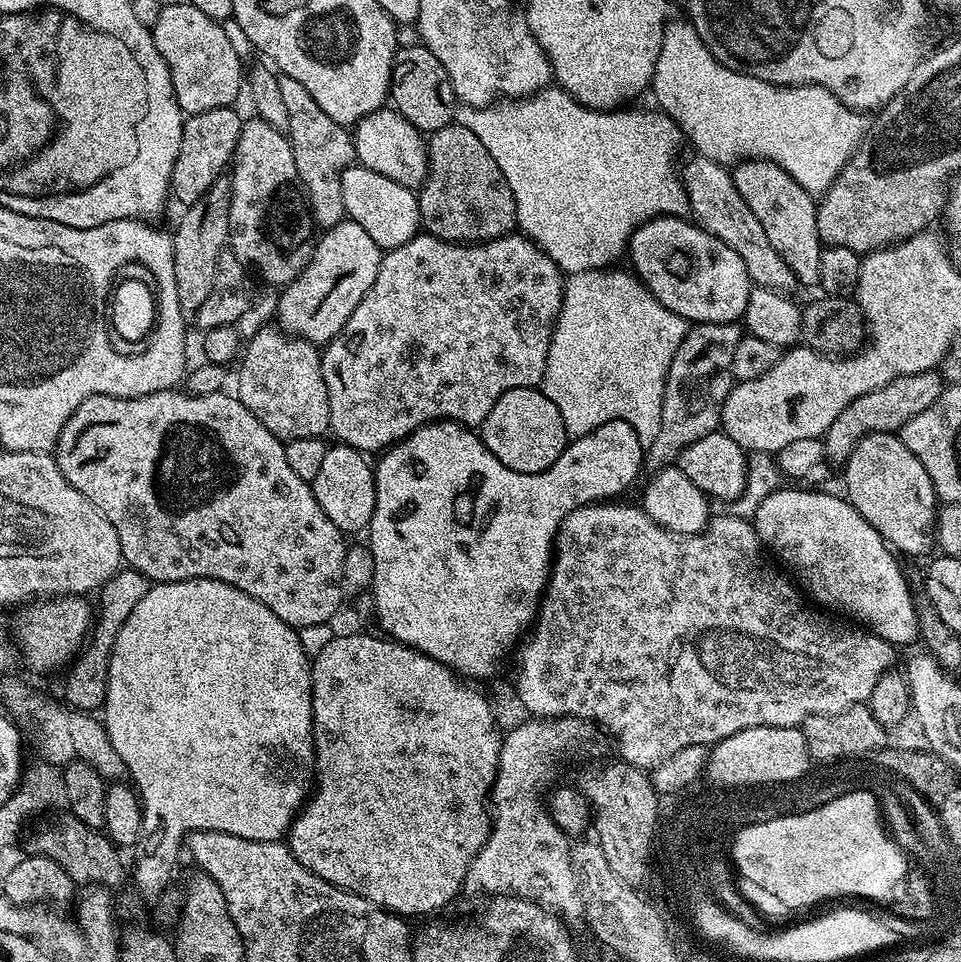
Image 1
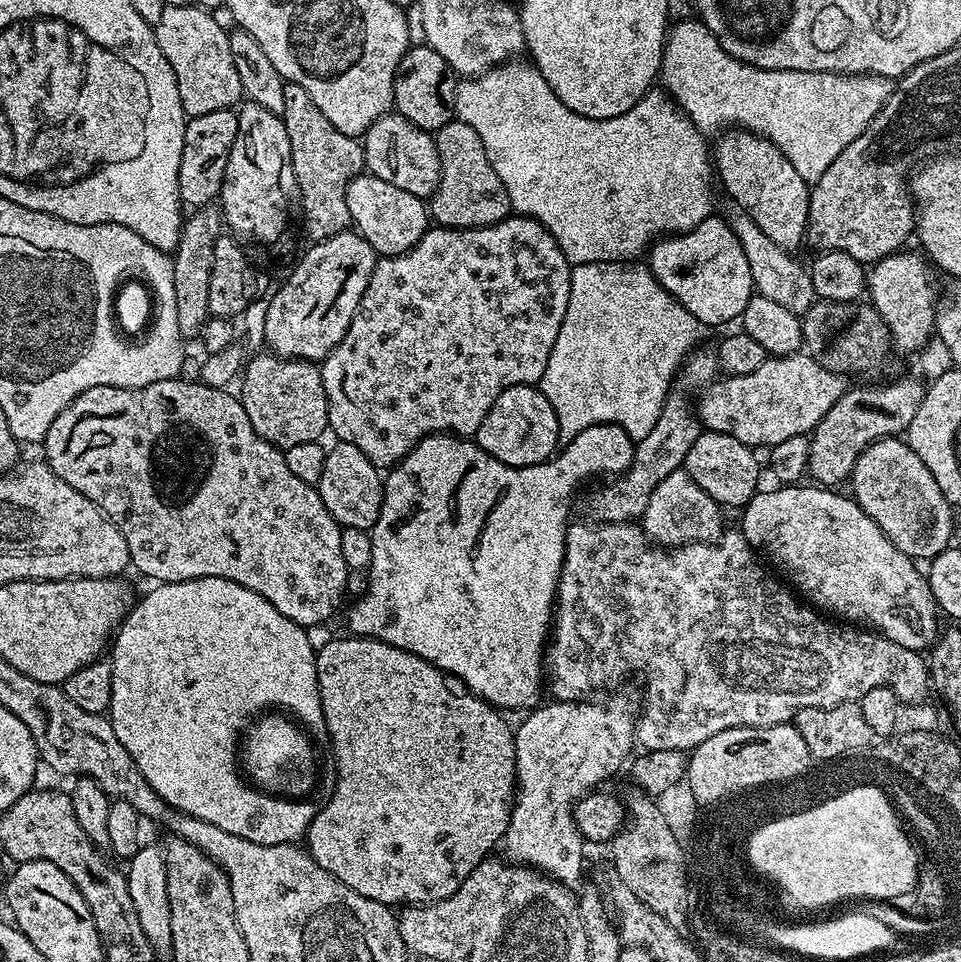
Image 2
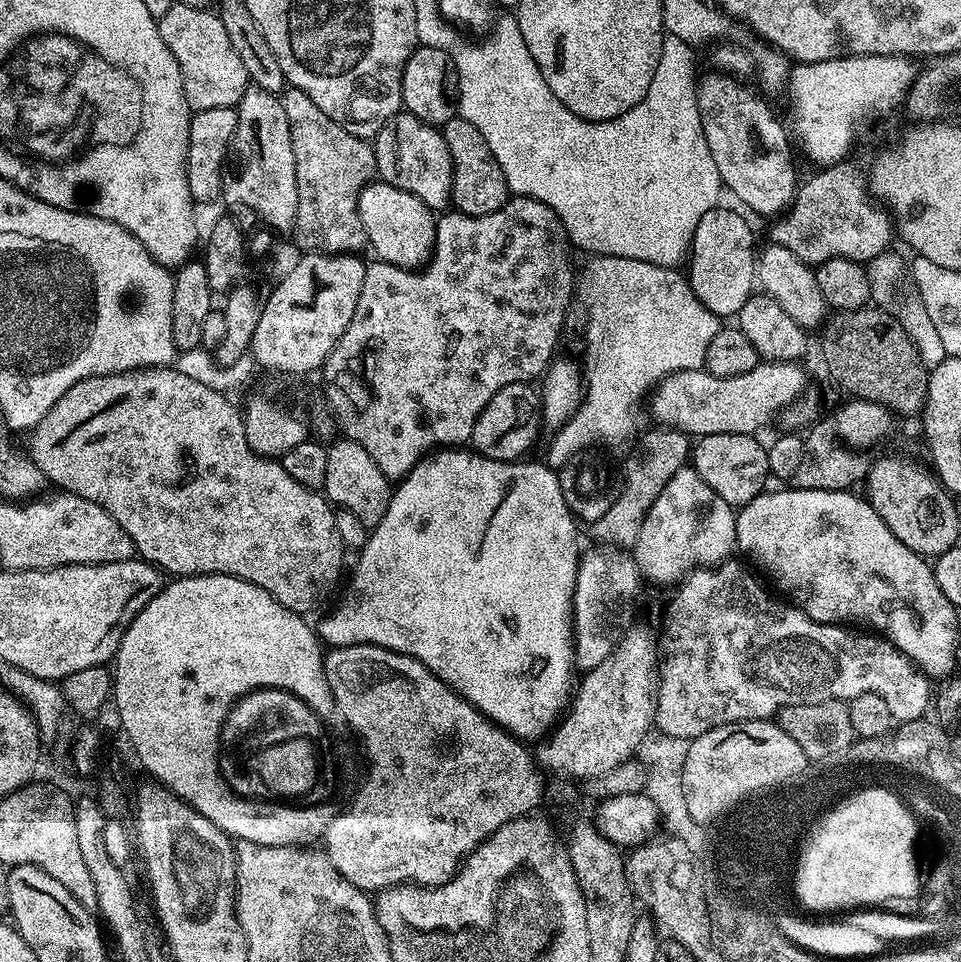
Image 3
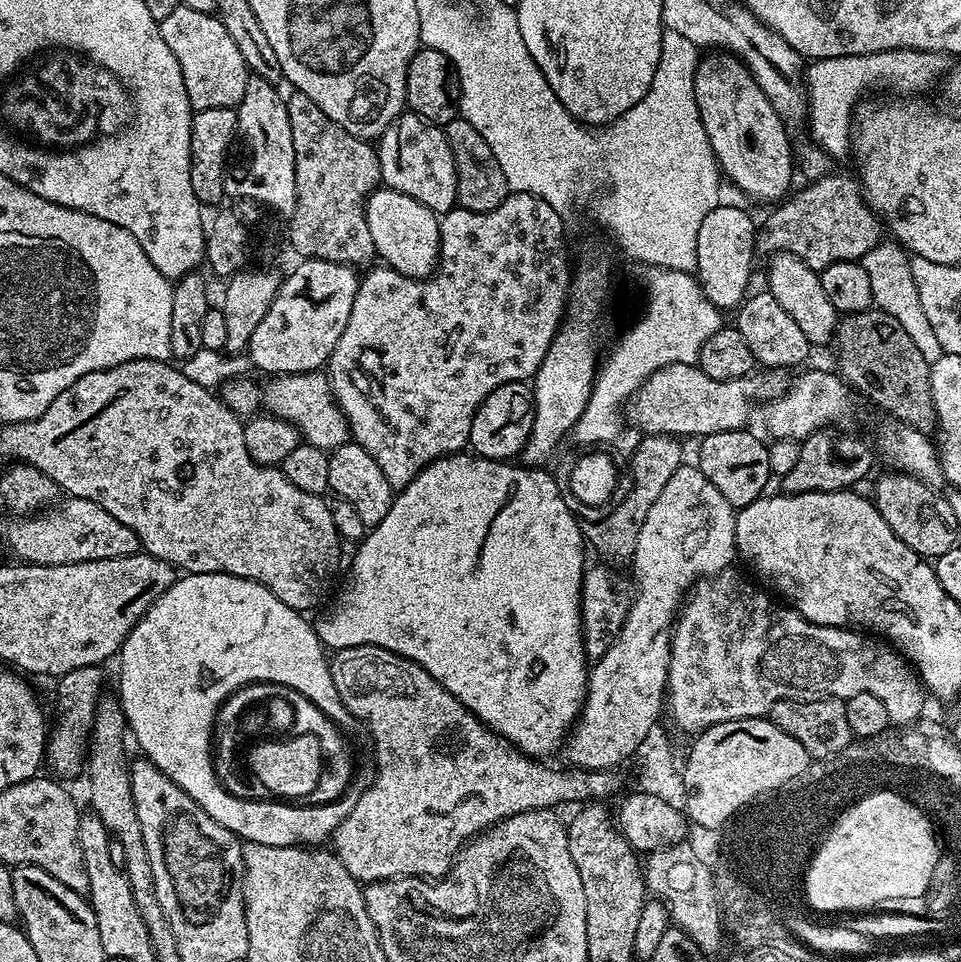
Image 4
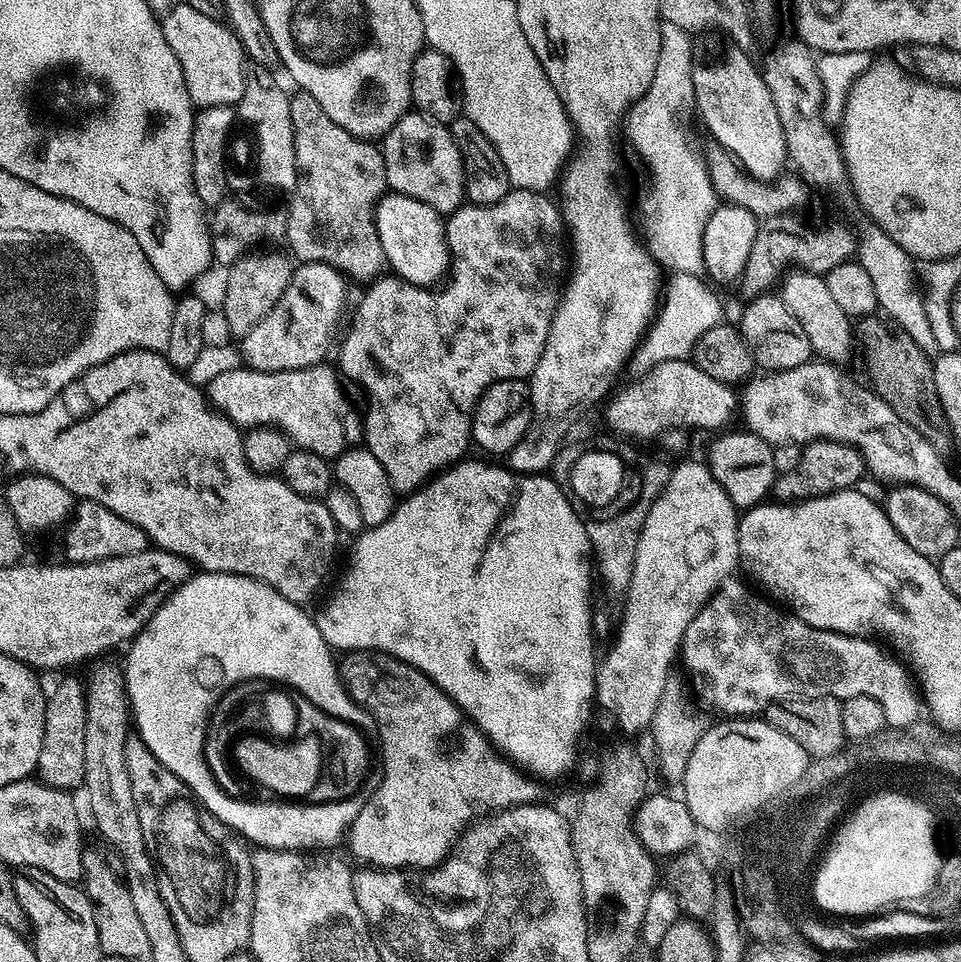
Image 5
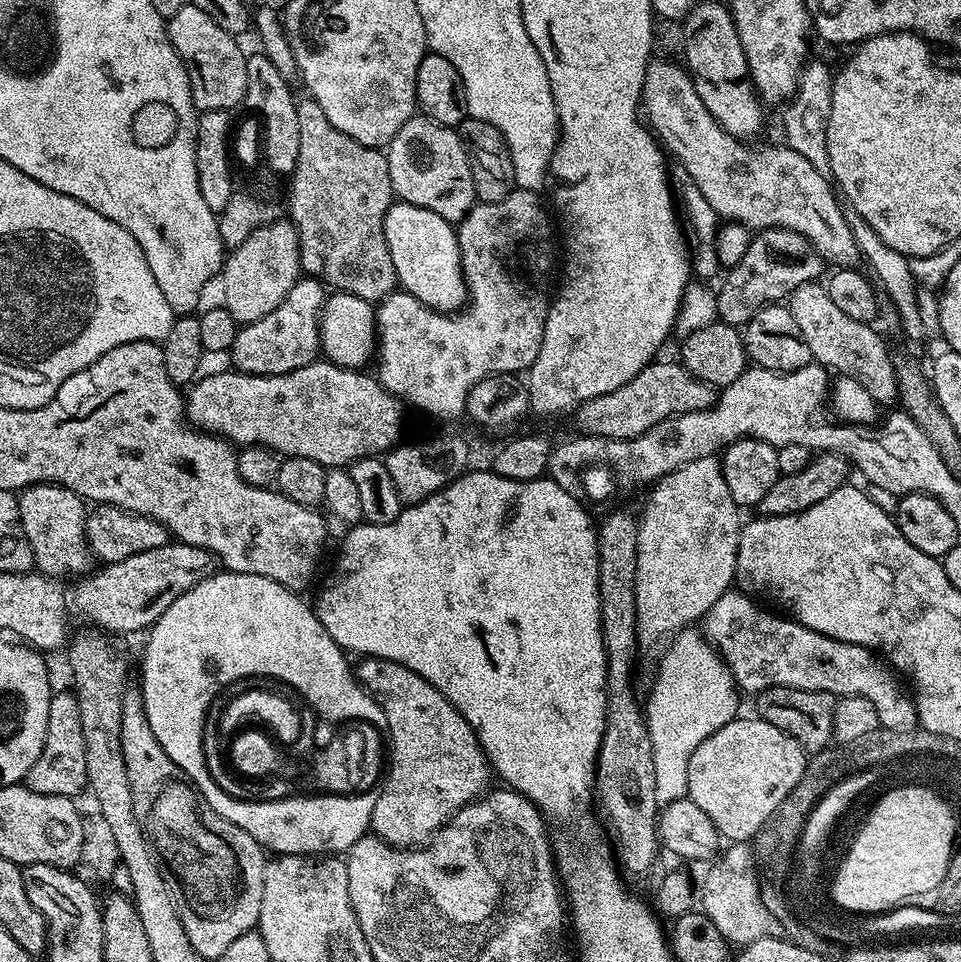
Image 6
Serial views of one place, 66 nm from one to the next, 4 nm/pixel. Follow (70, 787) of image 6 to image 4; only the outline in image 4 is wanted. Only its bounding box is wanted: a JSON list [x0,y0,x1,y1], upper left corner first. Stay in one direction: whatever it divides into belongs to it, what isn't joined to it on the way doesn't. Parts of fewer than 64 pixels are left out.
[46,666,104,778]

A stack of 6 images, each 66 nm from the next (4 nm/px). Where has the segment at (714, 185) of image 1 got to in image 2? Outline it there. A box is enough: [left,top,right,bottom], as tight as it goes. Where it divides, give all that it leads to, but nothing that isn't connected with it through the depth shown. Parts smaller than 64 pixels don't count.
[730,210,818,314]

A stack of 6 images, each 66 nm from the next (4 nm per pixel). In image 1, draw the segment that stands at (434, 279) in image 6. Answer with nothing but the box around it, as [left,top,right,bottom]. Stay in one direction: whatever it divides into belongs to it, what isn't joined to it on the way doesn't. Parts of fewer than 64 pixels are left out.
[342,166,421,250]

